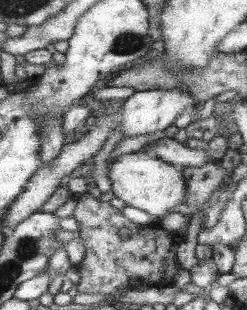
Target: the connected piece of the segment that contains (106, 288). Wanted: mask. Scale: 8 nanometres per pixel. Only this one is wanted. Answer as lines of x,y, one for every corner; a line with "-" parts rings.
87,193
77,201
72,216
78,221
86,246
86,255
75,267
80,275
79,293
116,293
128,285
149,283
152,286
172,285
176,273
183,267
177,258
177,249
183,236
167,231
159,225
143,226
130,221
110,201
98,201

